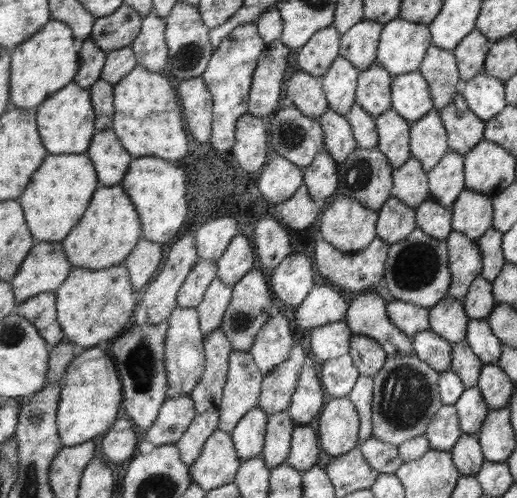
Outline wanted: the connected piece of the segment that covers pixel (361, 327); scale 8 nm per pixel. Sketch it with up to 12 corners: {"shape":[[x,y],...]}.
{"shape":[[374,291],[357,295],[344,321],[375,339],[387,356],[411,355]]}

